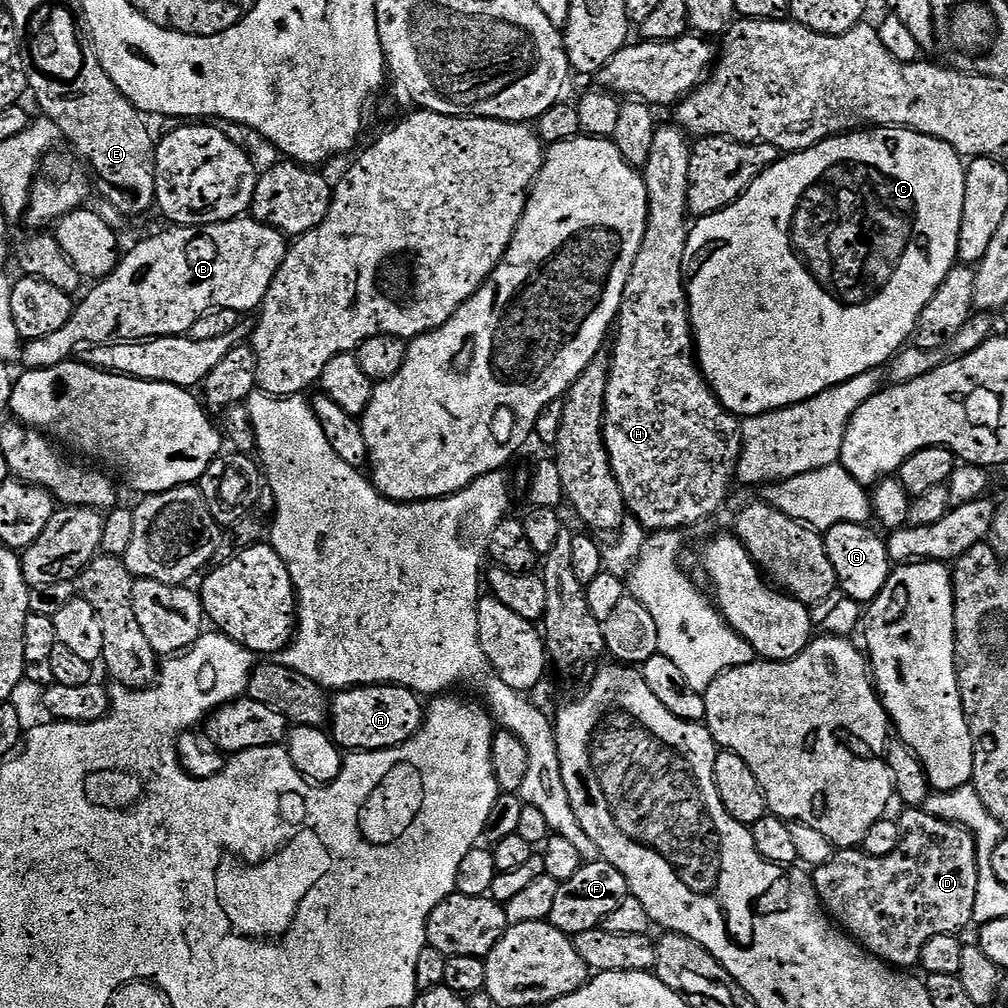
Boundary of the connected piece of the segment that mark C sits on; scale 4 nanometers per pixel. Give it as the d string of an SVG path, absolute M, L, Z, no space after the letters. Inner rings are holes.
M912 128L857 130L851 134L831 136L829 140L801 152L781 155L733 204L721 212L701 216L691 225L684 262L694 351L704 379L733 416L760 416L764 412L777 412L779 408L801 404L803 400L822 394L828 388L837 388L863 372L883 369L909 343L922 310L958 260L965 171L966 164L959 152L946 142Z

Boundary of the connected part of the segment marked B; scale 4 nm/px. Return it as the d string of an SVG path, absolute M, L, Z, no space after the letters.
M237 218L227 224L206 224L202 228L172 226L167 230L169 232L160 232L134 245L129 252L127 249L115 271L93 283L88 297L73 307L70 322L66 322L62 330L50 334L50 338L27 341L22 348L23 367L28 370L53 368L69 359L75 348L85 346L155 340L157 336L183 336L191 333L194 322L212 308L225 308L241 314L255 308L257 311L290 253L289 237L255 218Z

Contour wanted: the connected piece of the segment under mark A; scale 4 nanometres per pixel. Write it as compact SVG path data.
M367 684L337 691L330 700L330 735L341 749L349 753L397 748L424 724L426 708L420 703L422 700L417 693L399 688L397 684Z

